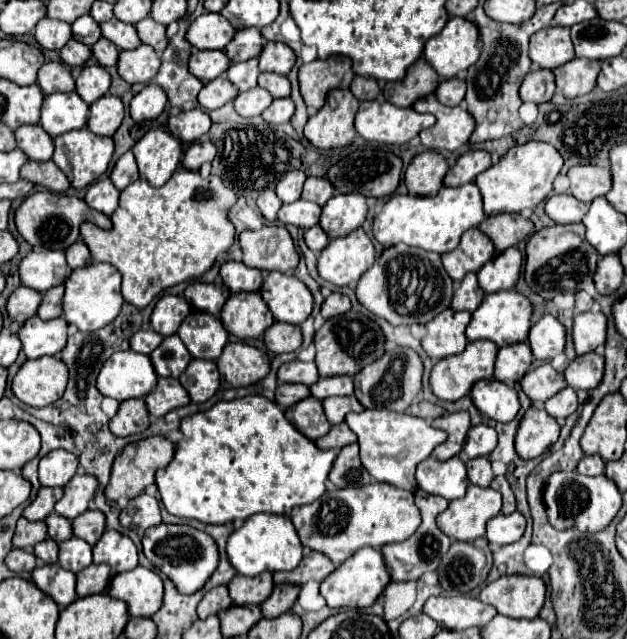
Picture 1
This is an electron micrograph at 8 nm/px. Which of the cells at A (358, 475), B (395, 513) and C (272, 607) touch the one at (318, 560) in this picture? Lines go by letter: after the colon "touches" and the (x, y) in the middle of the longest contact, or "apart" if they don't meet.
A: apart
B: touches (325, 555)
C: touches (288, 582)

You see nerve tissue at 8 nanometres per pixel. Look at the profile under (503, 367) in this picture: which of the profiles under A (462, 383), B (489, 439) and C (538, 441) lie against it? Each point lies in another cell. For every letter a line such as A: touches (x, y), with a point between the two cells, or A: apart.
A: touches (495, 361)
B: apart
C: apart

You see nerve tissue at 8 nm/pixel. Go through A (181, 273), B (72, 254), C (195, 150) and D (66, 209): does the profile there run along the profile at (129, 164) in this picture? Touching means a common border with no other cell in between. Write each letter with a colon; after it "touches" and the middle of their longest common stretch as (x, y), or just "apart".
A: touches (129, 184)
B: apart
C: apart
D: apart

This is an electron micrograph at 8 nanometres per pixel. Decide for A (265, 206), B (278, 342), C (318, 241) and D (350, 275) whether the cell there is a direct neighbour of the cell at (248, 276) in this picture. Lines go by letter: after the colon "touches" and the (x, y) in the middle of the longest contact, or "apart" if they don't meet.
A: apart
B: apart
C: apart
D: apart

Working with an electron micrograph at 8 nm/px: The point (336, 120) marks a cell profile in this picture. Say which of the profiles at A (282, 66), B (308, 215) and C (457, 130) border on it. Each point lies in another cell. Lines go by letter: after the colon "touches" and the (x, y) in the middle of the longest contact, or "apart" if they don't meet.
A: apart
B: apart
C: apart

